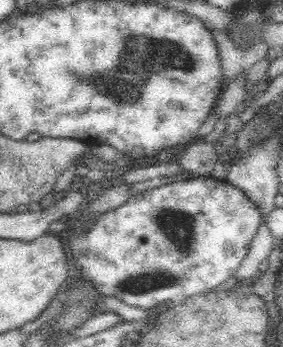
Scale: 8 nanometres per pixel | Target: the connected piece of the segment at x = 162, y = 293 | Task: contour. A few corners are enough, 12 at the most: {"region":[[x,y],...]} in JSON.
{"region":[[228,179],[130,196],[79,244],[147,309],[232,281],[267,213]]}

